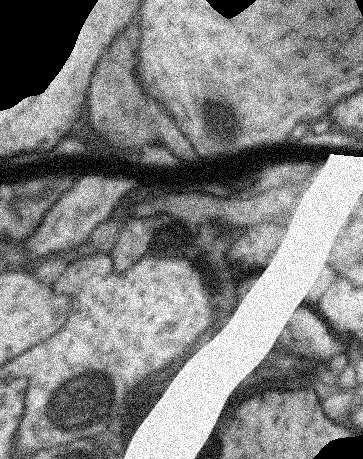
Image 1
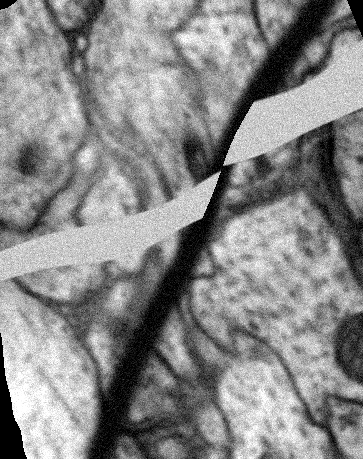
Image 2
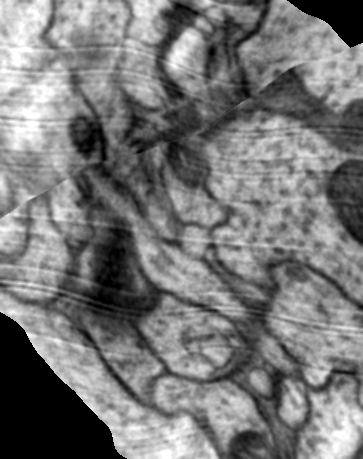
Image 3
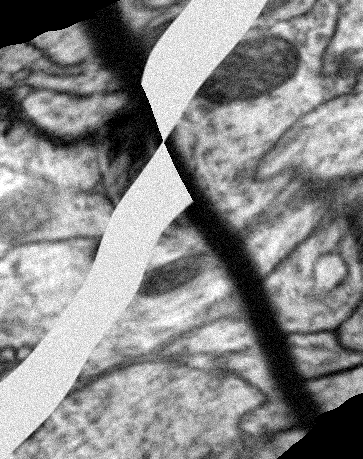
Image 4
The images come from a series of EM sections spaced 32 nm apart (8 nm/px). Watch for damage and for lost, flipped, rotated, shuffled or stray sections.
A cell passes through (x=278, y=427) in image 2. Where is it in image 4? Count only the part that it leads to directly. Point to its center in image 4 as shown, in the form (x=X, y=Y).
(x=348, y=132)

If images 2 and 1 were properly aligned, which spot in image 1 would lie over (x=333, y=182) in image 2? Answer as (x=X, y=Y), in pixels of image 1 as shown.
(x=255, y=391)

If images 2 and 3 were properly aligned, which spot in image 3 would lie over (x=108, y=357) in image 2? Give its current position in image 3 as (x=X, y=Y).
(x=100, y=332)

